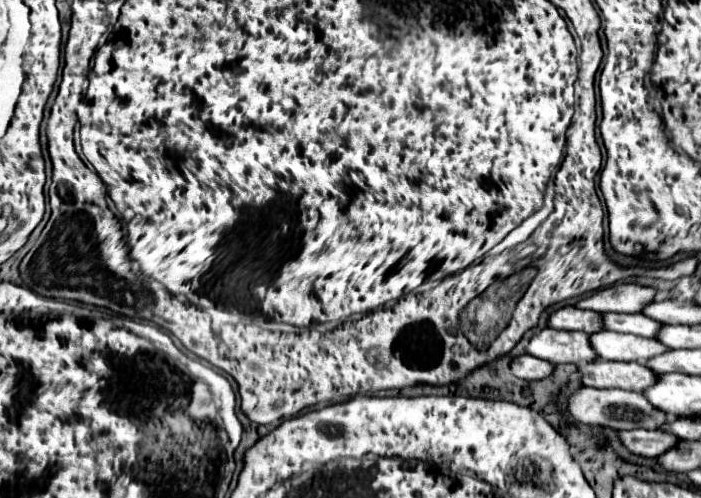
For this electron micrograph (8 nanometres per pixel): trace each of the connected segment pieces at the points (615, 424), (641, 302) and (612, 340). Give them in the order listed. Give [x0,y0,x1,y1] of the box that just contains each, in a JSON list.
[[570,388,672,430],[578,284,656,314],[590,332,670,362]]

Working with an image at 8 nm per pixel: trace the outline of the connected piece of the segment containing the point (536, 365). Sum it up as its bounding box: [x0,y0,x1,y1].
[512,354,554,380]

